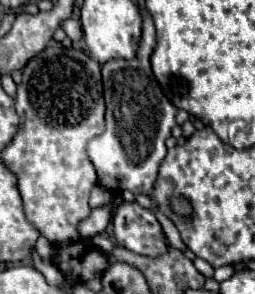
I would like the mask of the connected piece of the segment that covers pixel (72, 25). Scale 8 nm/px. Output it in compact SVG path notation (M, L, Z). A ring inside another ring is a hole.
M69 18L69 20L65 20L63 24L61 24L61 28L65 30L65 34L73 40L73 42L79 42L81 40L81 36L83 36L83 30L81 30L81 24L77 22L77 20L73 20L73 18Z

